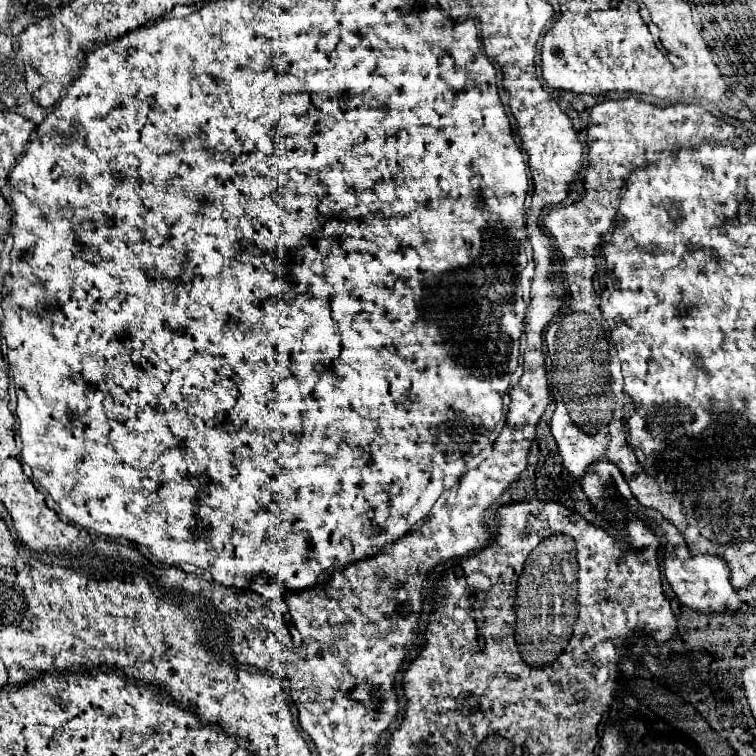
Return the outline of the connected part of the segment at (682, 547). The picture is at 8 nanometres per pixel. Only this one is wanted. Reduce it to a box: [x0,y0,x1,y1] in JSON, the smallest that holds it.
[664,544,740,614]

